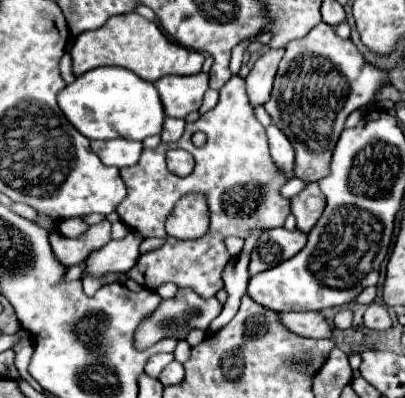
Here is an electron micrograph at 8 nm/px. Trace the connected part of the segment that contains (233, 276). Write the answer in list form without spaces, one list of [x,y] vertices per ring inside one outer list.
[[[235,255],[233,261],[227,265],[225,269],[225,291],[229,293],[229,299],[221,311],[221,315],[211,323],[209,331],[219,331],[239,309],[239,299],[245,295],[247,291],[247,281],[249,281],[249,273],[247,273],[247,265],[249,265],[249,255]]]

